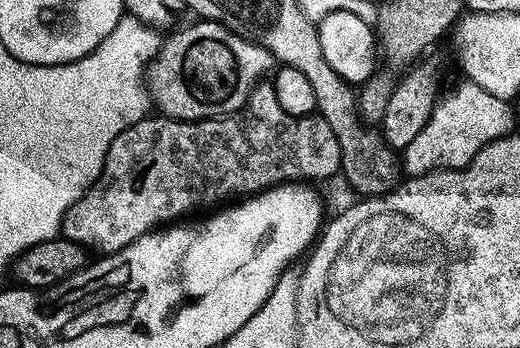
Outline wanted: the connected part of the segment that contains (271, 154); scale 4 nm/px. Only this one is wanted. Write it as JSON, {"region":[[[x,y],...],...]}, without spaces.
{"region":[[[263,84],[256,86],[243,108],[235,114],[227,114],[224,118],[206,118],[200,122],[178,122],[175,118],[148,116],[137,124],[125,128],[125,132],[121,132],[117,136],[117,140],[113,140],[113,144],[109,144],[109,152],[105,156],[103,170],[97,176],[97,180],[70,208],[64,211],[61,223],[62,237],[76,242],[78,246],[82,246],[88,251],[99,250],[95,252],[103,256],[116,254],[118,250],[133,244],[133,240],[145,236],[150,230],[160,229],[174,223],[176,220],[182,219],[179,218],[182,214],[191,214],[194,210],[204,209],[203,211],[206,211],[208,208],[218,207],[228,200],[242,200],[250,195],[260,194],[263,190],[271,190],[274,186],[284,184],[319,184],[315,182],[321,181],[322,178],[331,178],[334,174],[336,177],[340,173],[341,148],[339,147],[337,136],[333,132],[333,128],[329,128],[327,120],[318,116],[305,118],[289,116],[289,112],[285,112],[281,108],[281,104],[275,102],[274,97],[269,93],[268,87],[267,90],[265,87],[266,85]]]}

